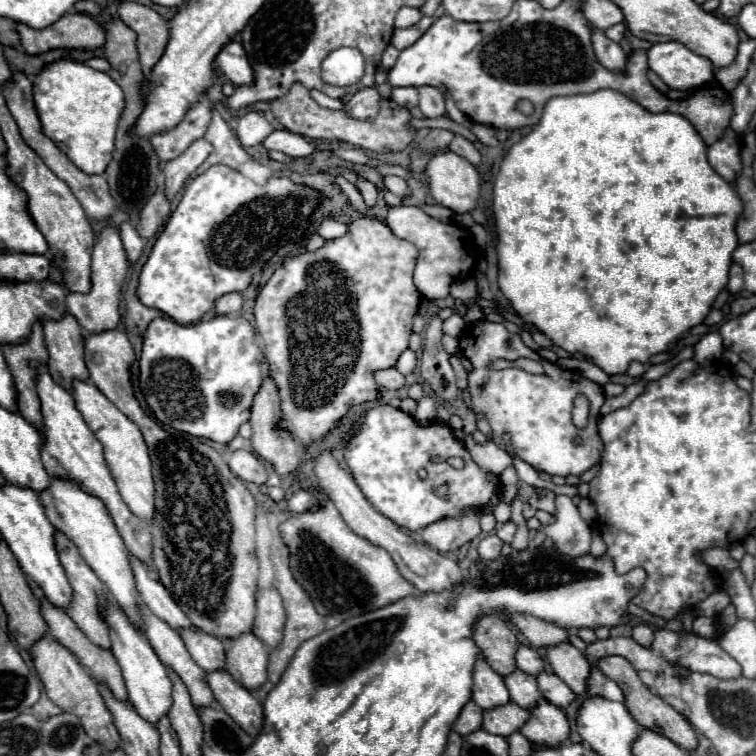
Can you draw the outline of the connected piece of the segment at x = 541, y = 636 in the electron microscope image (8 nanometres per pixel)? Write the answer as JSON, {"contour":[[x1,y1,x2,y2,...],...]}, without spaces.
{"contour":[[514,614,512,622,520,628,520,632,528,638,528,642,536,648,550,648,550,646,558,646,568,642,568,632,548,624,544,620,532,618,532,616,522,616,522,614]]}

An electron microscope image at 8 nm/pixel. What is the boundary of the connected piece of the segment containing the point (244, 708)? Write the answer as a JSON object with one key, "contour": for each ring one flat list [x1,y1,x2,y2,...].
{"contour":[[224,670,208,674,208,684,222,710,226,710,226,714,230,714,230,718,234,718,234,722,246,730,246,734,258,736,262,730,264,712,256,696,244,686,236,684]]}

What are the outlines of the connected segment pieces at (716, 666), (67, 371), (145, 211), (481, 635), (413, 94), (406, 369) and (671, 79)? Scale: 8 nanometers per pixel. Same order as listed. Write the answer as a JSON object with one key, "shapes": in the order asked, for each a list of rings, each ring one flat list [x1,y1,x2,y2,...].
{"shapes":[[[658,630,652,648,660,650,666,660,678,662,692,672,712,674,724,680,742,676,740,664,722,650,718,640,700,638,686,632,678,634,672,630]],[[72,314,60,322,44,322,44,342,50,352,48,370,54,382,72,394,74,380,88,380,90,372,82,362,82,328]],[[158,190,142,208,140,220,138,220,138,234,142,234,144,240,152,238,168,220,170,216,170,202,166,200,164,192]],[[500,616,480,618,476,622,474,640,482,648,482,656,494,672,508,676,516,670,514,650,518,648,520,640,518,634]],[[408,86,408,88,392,88,392,100,402,106,412,110,414,106,418,106,418,90]],[[404,350,402,356,396,362,396,370,402,372,404,376,408,376,414,368,416,368,416,356,414,356,414,352,412,350]],[[680,42,654,44,648,50,648,64,650,64,650,70,654,70,672,90,694,90,694,88,700,88,702,84,708,84,714,78,712,62,704,56,698,56,698,54,690,52]]]}

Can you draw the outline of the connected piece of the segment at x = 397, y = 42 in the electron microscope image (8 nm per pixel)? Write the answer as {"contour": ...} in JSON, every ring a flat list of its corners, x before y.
{"contour":[[422,16,422,20,410,28,404,28,404,30,394,30,394,36,392,36,392,44,398,48,398,50,404,50,408,46,412,46,428,28,430,24,434,22,434,18,430,16]]}

